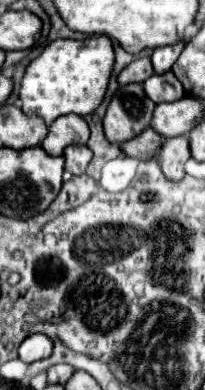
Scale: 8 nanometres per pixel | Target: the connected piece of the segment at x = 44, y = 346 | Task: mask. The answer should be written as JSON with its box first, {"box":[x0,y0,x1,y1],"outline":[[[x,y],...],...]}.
{"box":[18,333,52,363],"outline":[[[36,333],[36,335],[30,335],[22,341],[22,345],[18,347],[18,357],[24,361],[24,363],[34,363],[34,361],[40,361],[44,357],[48,357],[52,353],[52,341],[42,335],[42,333]]]}

